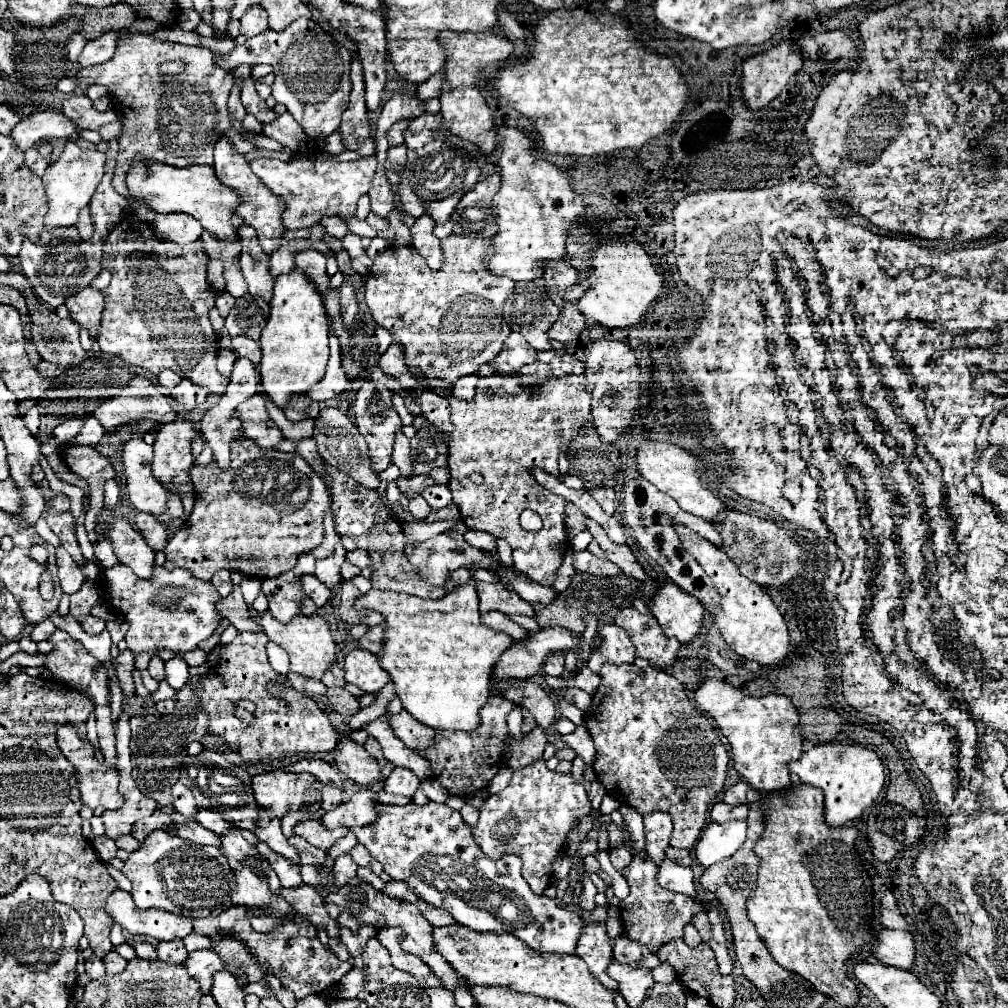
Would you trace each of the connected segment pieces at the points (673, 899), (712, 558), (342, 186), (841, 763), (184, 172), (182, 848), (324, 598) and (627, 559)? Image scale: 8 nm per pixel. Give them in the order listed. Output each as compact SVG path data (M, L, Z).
M636 852L634 860L630 862L630 868L622 874L630 886L630 894L620 900L620 918L624 926L624 936L644 944L650 952L656 952L662 944L682 938L684 936L684 926L692 920L694 914L704 910L704 904L692 900L690 896L682 896L676 892L670 892L662 886L658 886L656 876L658 866L646 856L646 852Z
M674 524L674 528L676 528L678 538L682 540L682 546L686 548L686 552L690 552L690 556L694 556L694 560L698 560L698 564L704 568L704 572L712 578L714 588L718 588L720 610L714 610L712 618L714 618L714 624L718 626L724 642L738 656L760 662L760 664L778 664L782 658L786 658L788 644L790 644L788 628L786 628L782 614L776 610L774 602L766 594L766 590L762 586L758 586L756 582L748 580L746 576L742 576L738 572L738 568L734 564L730 564L728 556L722 550L718 550L718 546L704 540L696 532L684 528L682 524Z
M308 152L304 156L294 156L288 162L256 158L252 170L272 194L284 200L286 208L282 218L286 230L298 230L310 228L322 216L352 218L356 214L358 198L370 190L376 164L376 156L362 158L360 162L330 162L324 158L324 152Z
M820 744L806 750L798 760L788 764L788 770L798 774L804 784L822 788L824 816L828 826L846 826L856 820L880 794L886 774L878 754L860 744Z
M134 156L128 172L126 172L126 186L128 194L136 200L142 200L148 208L160 214L184 212L194 216L204 230L208 230L214 238L226 242L238 242L236 230L230 224L234 216L234 208L240 202L240 196L222 186L218 176L210 166L188 166L188 168L174 168L166 164L148 162L144 156Z
M154 830L138 850L134 850L128 860L122 866L122 874L132 882L132 898L140 910L148 908L160 908L166 912L172 912L176 916L190 916L190 918L206 918L206 916L218 916L226 912L232 904L230 896L236 888L234 872L228 866L228 860L222 856L220 848L216 846L200 846L194 842L188 842L184 838L172 836L166 830Z
M302 576L300 580L300 588L304 590L304 594L313 600L316 606L324 606L332 597L331 590L322 584L316 576Z
M586 518L586 528L590 530L590 534L592 534L592 538L600 544L600 548L604 550L604 554L606 554L606 558L610 560L610 562L614 562L626 576L632 576L632 578L636 578L636 580L646 580L646 572L642 570L642 566L634 560L634 554L632 554L632 550L626 546L626 544L614 544L608 536L606 536L606 532L600 528L600 524L596 524L594 520L590 520L590 518Z

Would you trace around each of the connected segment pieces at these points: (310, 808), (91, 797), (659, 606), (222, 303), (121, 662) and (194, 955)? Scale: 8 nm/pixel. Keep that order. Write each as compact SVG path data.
M274 770L274 772L266 772L266 774L258 774L252 778L252 790L254 790L254 798L256 804L270 812L272 816L282 818L286 812L290 810L306 810L306 812L314 812L322 806L322 798L320 798L320 790L322 790L322 782L308 774L296 774L296 772L284 772L284 770Z
M62 724L56 730L56 742L60 752L66 756L66 760L74 766L76 772L76 780L78 780L78 790L80 790L80 800L82 804L86 804L88 808L110 808L116 810L124 804L124 796L118 792L118 772L106 766L100 766L94 758L94 748L90 742L84 742L76 736L76 728L72 724Z
M660 582L656 594L648 600L648 610L654 614L666 636L688 644L700 634L704 608L690 594L674 582Z
M224 292L224 294L220 294L220 296L216 298L216 308L220 310L220 316L222 316L222 318L228 316L228 312L230 312L232 306L234 306L234 298L232 298L228 292Z
M130 650L120 652L118 658L112 658L112 666L116 670L116 680L120 682L122 694L126 698L134 696L136 694L136 686L134 686L134 678L132 678L132 672L134 672L134 654Z
M196 950L190 952L186 962L184 962L190 978L198 980L200 992L208 994L210 992L210 984L212 984L212 976L214 972L224 970L224 964L220 960L220 956L214 950Z

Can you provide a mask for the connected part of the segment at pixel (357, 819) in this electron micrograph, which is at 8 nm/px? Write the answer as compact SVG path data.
M372 788L356 792L350 802L338 806L332 812L324 812L322 818L320 818L322 826L326 826L326 828L338 828L338 826L356 828L356 826L370 824L374 820L374 816L376 816L374 806L378 804L378 802L372 800L374 794L376 792Z

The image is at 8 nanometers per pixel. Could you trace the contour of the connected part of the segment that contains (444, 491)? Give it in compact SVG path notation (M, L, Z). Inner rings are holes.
M444 484L442 486L428 486L422 496L424 496L424 500L428 500L432 512L438 512L438 510L442 510L444 506L448 506L452 502L450 488L444 486Z

